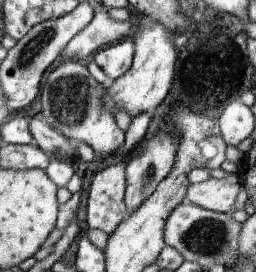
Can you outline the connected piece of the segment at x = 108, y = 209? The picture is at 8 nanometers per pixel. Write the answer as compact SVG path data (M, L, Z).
M124 160L94 174L86 200L86 222L111 235L130 212L125 205L126 173Z

